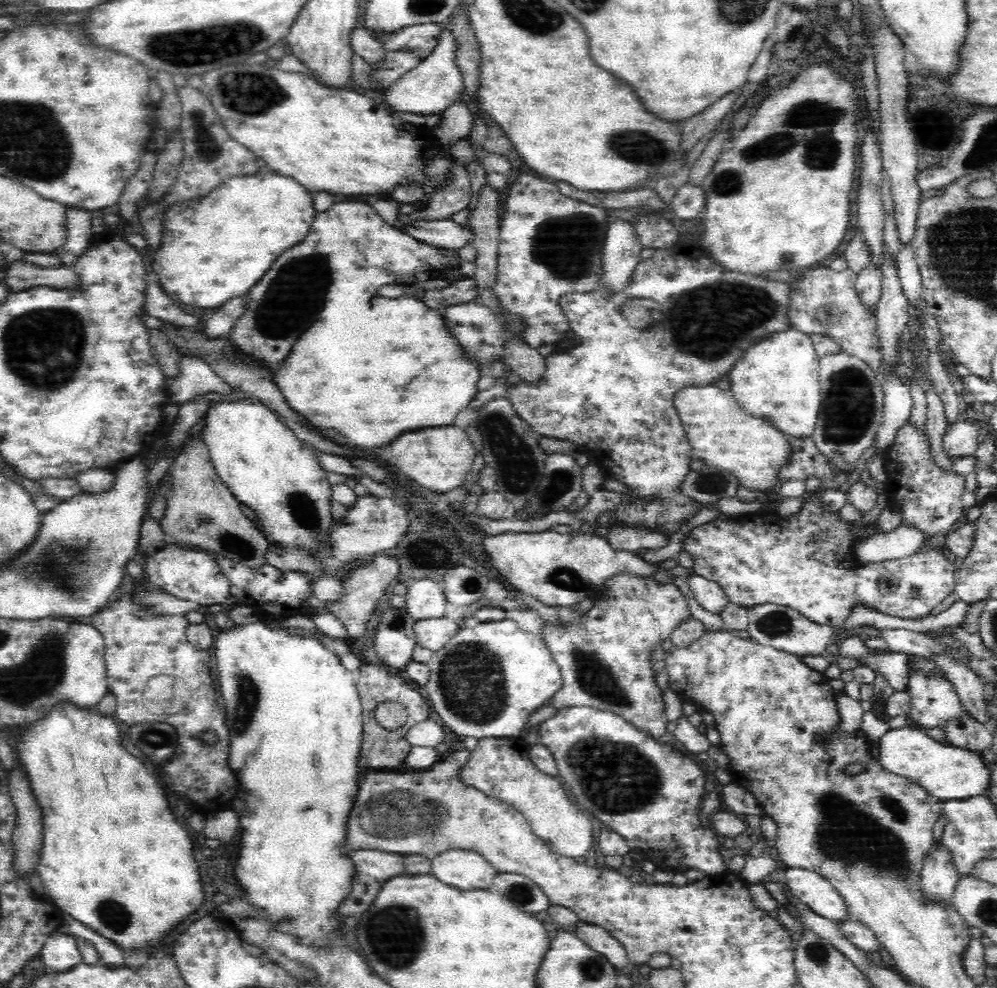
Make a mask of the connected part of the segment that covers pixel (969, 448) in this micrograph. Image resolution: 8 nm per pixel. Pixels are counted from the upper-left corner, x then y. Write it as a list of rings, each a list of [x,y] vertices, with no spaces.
[[[967,419],[960,420],[956,424],[948,425],[948,428],[943,436],[943,448],[950,457],[954,460],[956,457],[974,455],[978,450],[977,436],[980,436],[980,427],[975,421]]]

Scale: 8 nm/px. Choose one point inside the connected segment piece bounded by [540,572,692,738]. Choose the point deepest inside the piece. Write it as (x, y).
(607, 656)

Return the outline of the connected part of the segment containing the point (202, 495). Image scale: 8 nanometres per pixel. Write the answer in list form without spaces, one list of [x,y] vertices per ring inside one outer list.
[[[192,440],[182,449],[184,452],[172,466],[172,478],[168,484],[170,494],[164,502],[164,514],[160,518],[166,541],[204,549],[246,567],[258,568],[267,564],[267,539],[256,530],[255,524],[249,522],[240,510],[236,497],[232,496],[218,477],[206,443],[203,440]]]

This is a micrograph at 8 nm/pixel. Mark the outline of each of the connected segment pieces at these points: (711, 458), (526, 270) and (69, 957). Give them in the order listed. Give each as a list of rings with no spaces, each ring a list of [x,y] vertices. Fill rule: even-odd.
[[[716,384],[686,387],[679,390],[673,398],[685,436],[693,448],[694,458],[706,465],[734,473],[742,486],[763,492],[778,482],[779,470],[791,461],[792,447],[788,435],[772,426],[769,422],[746,414],[736,402],[731,389],[722,390]]]
[[[522,174],[516,178],[512,188],[509,188],[505,208],[500,222],[494,293],[500,299],[500,304],[507,310],[522,315],[524,323],[528,324],[523,330],[522,340],[533,349],[552,345],[556,340],[565,338],[566,332],[571,329],[568,318],[560,308],[559,298],[568,293],[591,293],[599,289],[603,276],[603,244],[611,218],[606,214],[606,208],[568,198],[558,192],[556,183],[550,184],[530,174]]]
[[[60,932],[48,936],[40,955],[49,972],[73,969],[82,962],[82,953],[78,951],[74,936]]]

